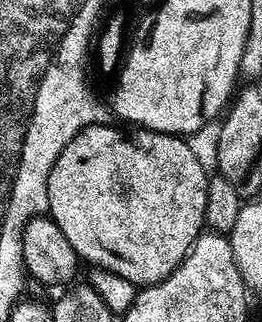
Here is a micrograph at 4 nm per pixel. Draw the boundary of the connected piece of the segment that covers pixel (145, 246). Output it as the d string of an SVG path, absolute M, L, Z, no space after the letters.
M114 123L89 125L72 138L68 147L64 147L64 151L60 151L56 163L52 163L52 171L48 175L48 203L50 204L48 215L56 223L56 227L60 227L60 231L64 231L64 239L68 239L68 243L72 243L72 247L78 252L78 256L83 262L91 261L91 266L120 275L132 282L135 287L145 287L154 285L158 281L163 281L168 275L172 275L174 268L188 255L188 251L194 245L194 240L203 232L206 223L208 172L206 173L205 167L202 166L201 159L194 154L193 147L186 142L189 140L185 136L157 133L154 129L141 127L134 127L129 131L131 133L117 129Z

